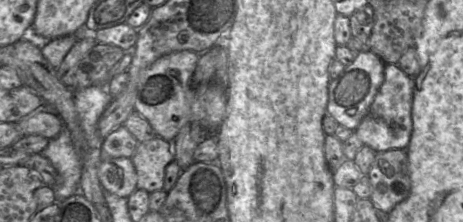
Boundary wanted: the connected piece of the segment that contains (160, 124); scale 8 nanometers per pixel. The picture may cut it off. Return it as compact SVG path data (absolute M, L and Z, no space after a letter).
M183 50L162 56L141 76L134 103L134 111L152 126L156 136L173 142L180 129L191 122L198 122L210 135L215 135L222 124L227 105L226 89L216 82L193 85L192 76L199 54Z

